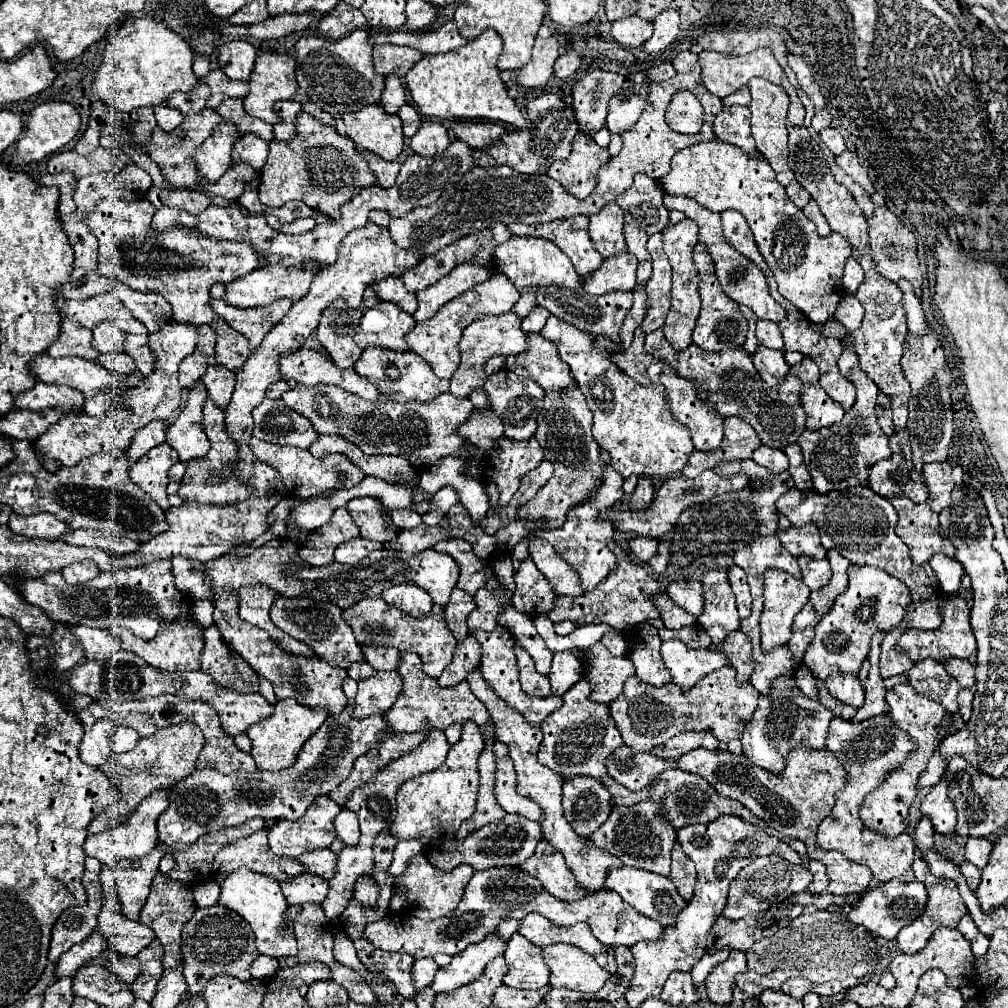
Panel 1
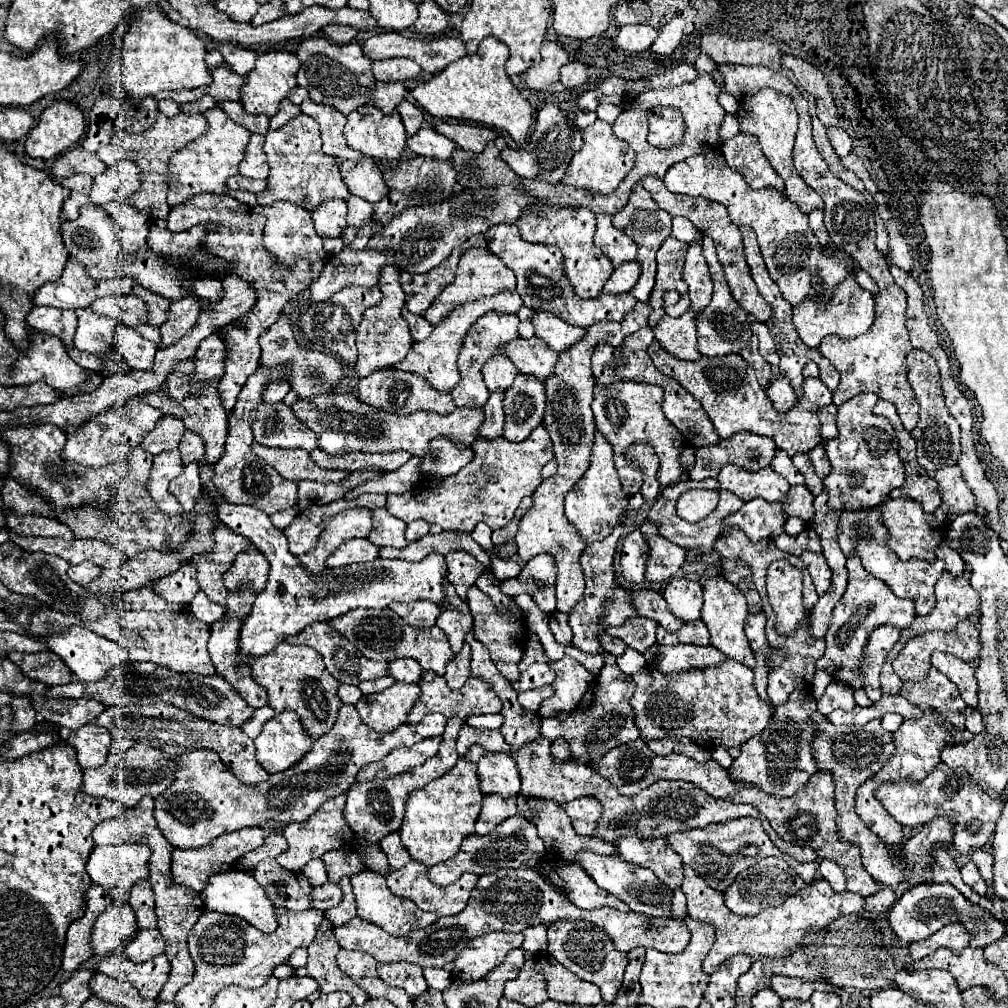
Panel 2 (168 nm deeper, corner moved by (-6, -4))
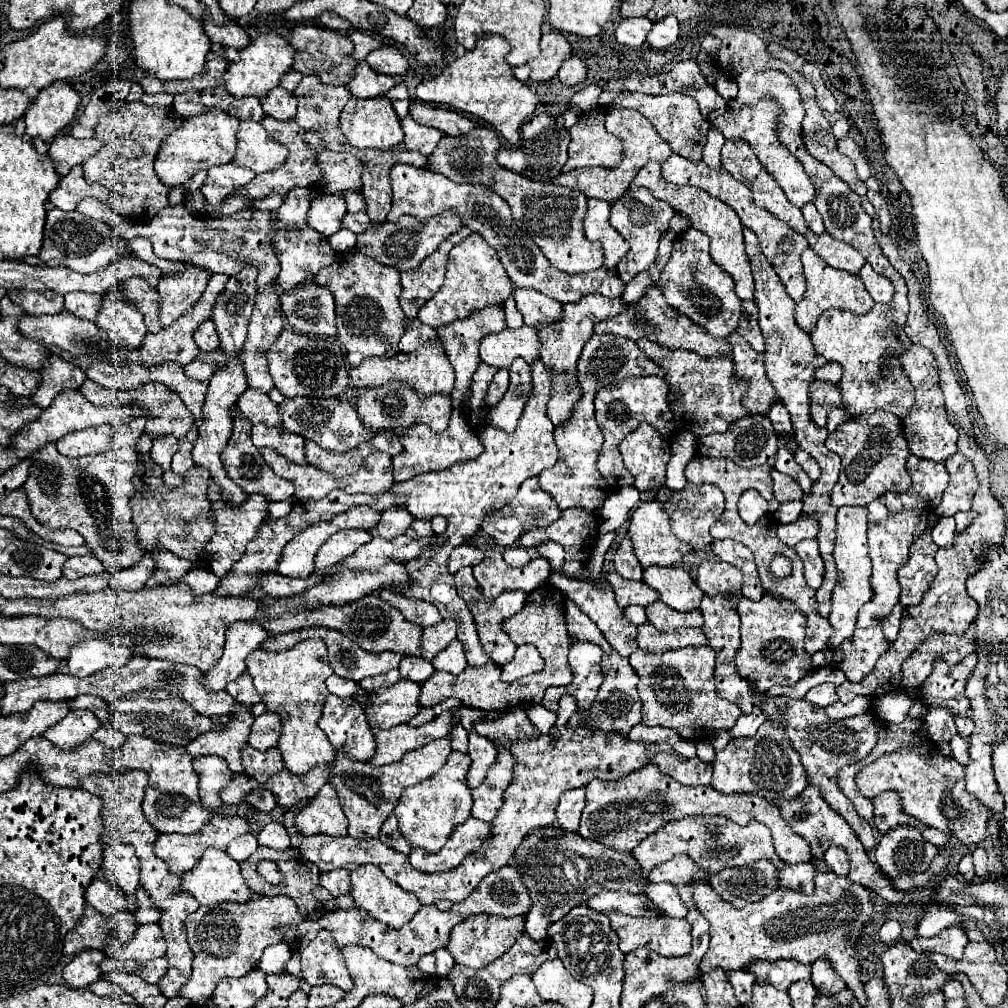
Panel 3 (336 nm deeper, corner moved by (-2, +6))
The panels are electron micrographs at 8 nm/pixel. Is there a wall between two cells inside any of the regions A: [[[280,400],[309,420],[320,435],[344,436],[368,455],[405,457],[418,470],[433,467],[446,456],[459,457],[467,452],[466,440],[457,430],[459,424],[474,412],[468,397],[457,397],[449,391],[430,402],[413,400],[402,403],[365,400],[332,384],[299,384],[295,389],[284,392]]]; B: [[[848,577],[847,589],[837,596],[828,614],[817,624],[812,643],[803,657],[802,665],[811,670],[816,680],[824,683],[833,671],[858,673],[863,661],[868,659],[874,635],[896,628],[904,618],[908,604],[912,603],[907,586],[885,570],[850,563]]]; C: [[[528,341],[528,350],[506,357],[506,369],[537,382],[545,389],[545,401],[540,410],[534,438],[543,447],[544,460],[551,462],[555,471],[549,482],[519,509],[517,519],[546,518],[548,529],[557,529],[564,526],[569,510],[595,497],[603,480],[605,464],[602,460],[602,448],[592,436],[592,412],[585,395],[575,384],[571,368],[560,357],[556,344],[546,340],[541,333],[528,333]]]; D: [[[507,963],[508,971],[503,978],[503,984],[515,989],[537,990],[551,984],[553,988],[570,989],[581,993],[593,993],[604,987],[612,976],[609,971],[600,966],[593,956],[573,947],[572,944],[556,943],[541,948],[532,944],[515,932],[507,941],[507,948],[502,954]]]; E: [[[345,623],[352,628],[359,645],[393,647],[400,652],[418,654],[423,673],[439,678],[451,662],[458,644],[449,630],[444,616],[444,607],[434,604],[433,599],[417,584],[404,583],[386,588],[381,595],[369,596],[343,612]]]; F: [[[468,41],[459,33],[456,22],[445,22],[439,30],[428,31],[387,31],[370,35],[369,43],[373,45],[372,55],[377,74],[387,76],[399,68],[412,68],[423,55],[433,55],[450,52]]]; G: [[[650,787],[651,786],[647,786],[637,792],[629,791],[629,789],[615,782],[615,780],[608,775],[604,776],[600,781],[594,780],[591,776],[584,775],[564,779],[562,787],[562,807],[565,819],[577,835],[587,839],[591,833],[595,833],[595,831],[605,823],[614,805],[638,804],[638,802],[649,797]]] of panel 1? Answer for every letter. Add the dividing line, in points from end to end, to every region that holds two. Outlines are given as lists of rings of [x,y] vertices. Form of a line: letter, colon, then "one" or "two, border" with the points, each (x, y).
A: one
B: one
C: two, border (574, 384), (571, 384), (563, 391), (546, 393)
D: two, border (544, 948), (541, 954), (549, 970), (549, 983)
E: two, border (379, 595), (390, 605), (415, 616), (423, 615), (434, 605)
F: two, border (373, 45), (379, 42), (409, 45), (423, 54)
G: two, border (600, 780), (600, 783), (609, 792), (610, 801), (613, 805)

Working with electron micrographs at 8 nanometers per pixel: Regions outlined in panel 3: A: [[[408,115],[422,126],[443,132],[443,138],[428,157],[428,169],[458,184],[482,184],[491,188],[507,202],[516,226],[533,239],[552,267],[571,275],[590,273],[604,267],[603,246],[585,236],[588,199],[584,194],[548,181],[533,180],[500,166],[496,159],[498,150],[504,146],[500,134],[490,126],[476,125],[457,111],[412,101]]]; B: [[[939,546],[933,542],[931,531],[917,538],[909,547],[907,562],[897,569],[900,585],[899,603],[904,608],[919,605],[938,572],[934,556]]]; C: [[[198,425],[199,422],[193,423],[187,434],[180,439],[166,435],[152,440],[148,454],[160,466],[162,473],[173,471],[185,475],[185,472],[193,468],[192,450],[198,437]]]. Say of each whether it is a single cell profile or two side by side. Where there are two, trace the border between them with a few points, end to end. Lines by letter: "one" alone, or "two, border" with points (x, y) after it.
A: two, border (476, 125), (464, 134), (444, 135)
B: one
C: two, border (178, 439), (177, 448), (171, 458), (171, 470)

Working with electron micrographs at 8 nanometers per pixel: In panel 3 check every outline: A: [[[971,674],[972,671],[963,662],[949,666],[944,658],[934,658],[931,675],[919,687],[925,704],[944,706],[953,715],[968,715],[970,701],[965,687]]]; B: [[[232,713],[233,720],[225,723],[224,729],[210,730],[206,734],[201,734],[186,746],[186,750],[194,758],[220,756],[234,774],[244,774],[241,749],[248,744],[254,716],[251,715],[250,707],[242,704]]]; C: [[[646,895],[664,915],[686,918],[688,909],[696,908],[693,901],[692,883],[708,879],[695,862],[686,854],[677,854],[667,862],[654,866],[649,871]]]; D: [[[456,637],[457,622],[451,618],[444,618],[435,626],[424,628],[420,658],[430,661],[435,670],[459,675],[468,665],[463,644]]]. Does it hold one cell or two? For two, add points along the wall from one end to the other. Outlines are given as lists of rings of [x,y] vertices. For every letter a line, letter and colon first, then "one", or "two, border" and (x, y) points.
A: one
B: one
C: two, border (650, 883), (664, 881), (673, 884), (680, 899), (688, 908)
D: two, border (455, 639), (442, 649), (430, 661)

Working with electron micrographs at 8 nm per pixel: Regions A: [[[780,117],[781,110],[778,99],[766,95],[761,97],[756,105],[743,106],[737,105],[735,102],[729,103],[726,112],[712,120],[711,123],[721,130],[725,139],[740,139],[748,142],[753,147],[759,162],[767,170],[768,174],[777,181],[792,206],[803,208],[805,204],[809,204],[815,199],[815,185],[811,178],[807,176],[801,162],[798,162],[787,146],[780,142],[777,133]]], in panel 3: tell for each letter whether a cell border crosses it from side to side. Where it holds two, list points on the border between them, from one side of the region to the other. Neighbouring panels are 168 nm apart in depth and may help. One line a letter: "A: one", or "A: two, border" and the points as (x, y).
A: one

